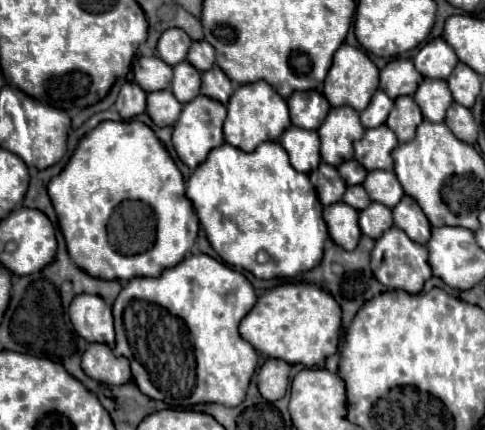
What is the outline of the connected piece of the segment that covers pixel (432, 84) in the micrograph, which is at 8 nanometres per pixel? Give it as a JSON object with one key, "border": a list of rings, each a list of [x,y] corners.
{"border":[[[423,79],[421,87],[413,95],[415,103],[421,107],[421,113],[425,119],[433,123],[441,123],[445,119],[445,111],[449,103],[453,103],[451,91],[447,87],[447,81],[443,79]]]}

